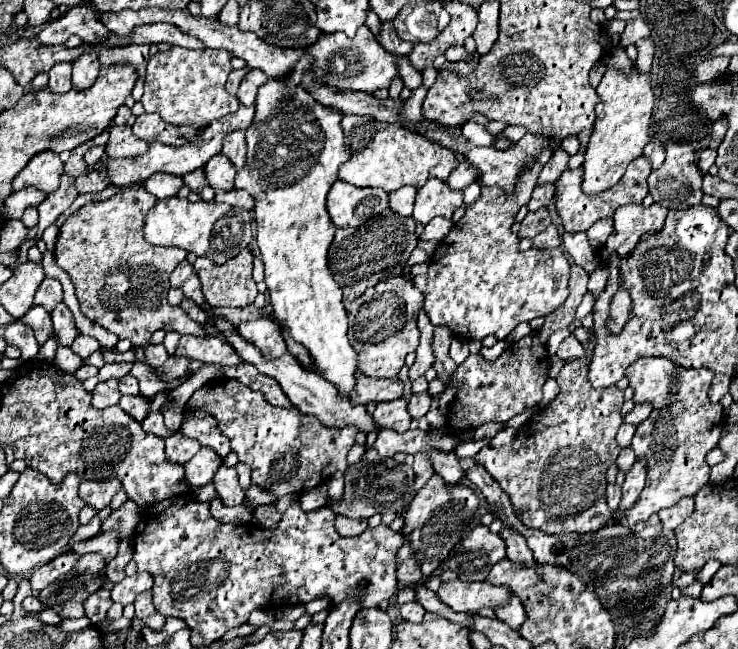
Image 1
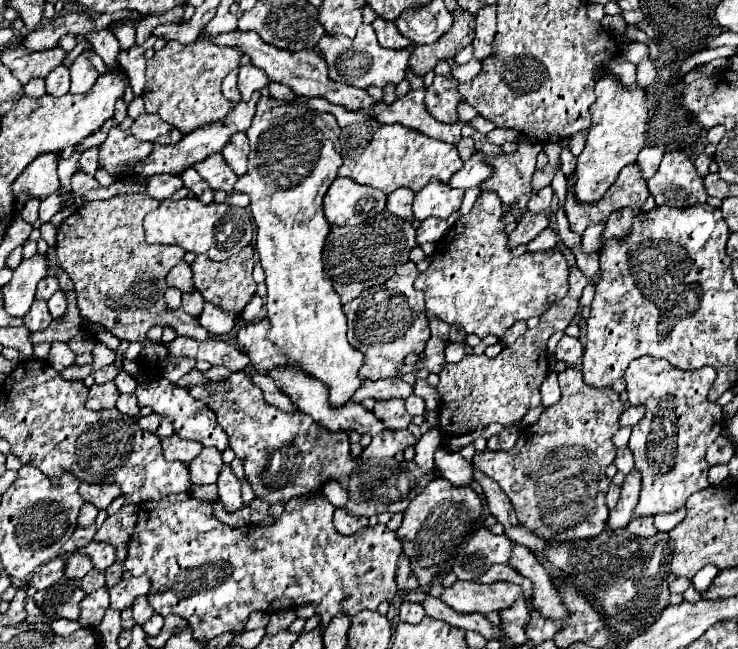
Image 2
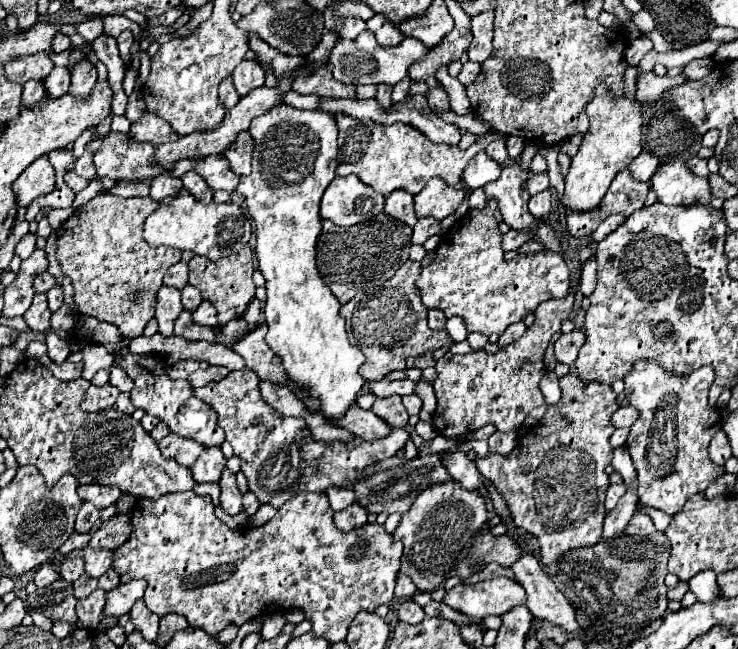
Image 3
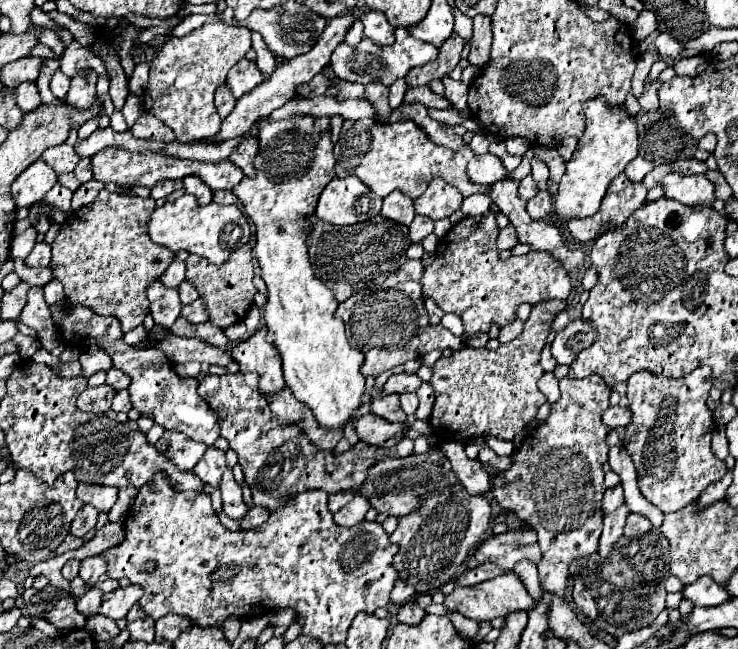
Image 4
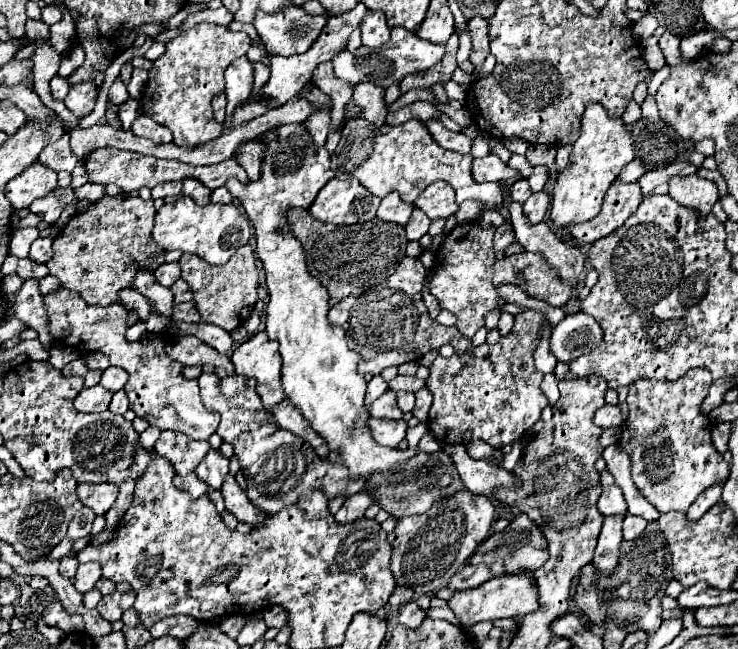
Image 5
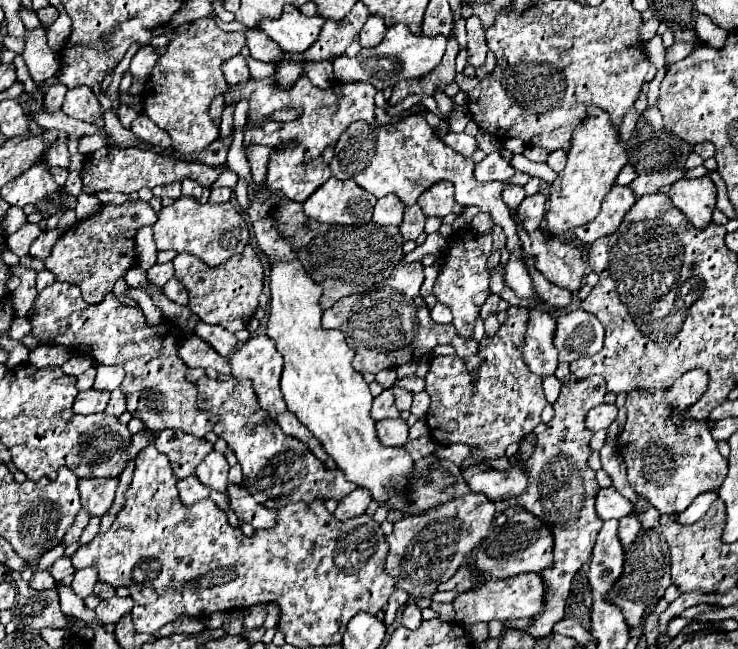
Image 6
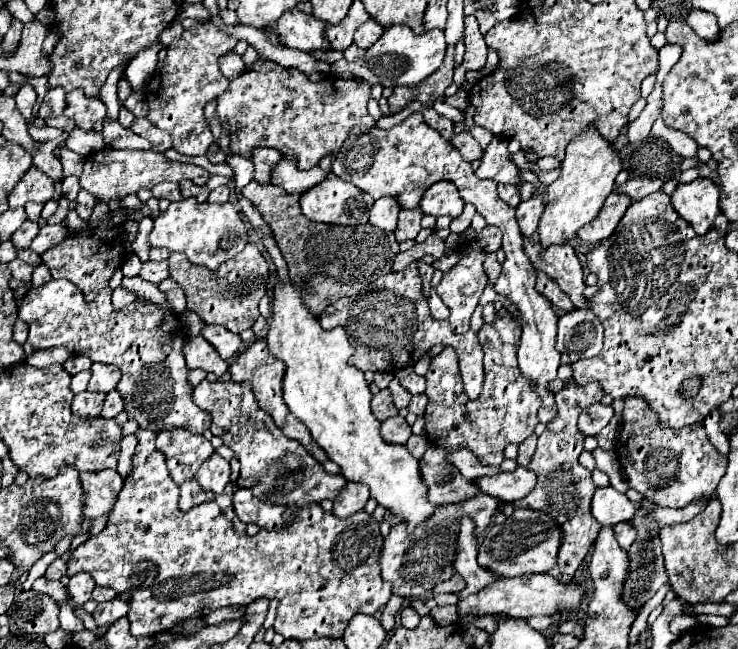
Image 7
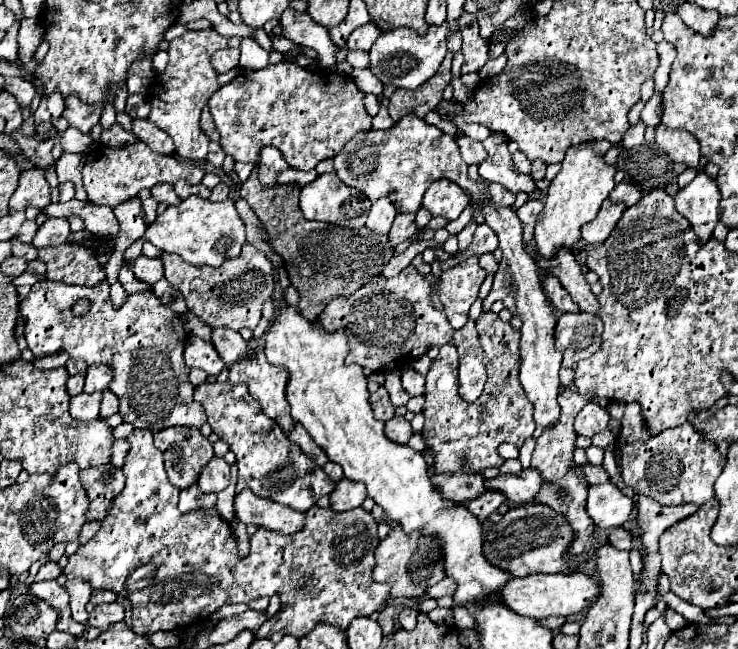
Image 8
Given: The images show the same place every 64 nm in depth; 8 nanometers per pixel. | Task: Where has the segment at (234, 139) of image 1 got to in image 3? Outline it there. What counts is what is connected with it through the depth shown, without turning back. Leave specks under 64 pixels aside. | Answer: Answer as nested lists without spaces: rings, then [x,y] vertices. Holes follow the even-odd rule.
[[[240,132],[238,140],[234,140],[234,144],[230,144],[224,152],[224,158],[230,162],[230,168],[234,172],[238,172],[238,176],[246,176],[250,174],[250,160],[252,160],[252,138],[248,132]]]

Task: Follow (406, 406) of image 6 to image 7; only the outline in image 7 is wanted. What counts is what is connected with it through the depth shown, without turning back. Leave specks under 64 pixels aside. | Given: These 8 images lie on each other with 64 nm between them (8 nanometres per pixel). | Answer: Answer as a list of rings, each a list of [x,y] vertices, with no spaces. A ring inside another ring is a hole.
[[[394,378],[392,382],[390,382],[390,392],[392,392],[392,396],[394,396],[394,406],[400,410],[400,408],[406,408],[408,404],[410,404],[410,398],[412,398],[412,394],[408,394],[406,392],[406,388],[402,388],[400,386],[400,382],[398,382],[398,378]]]

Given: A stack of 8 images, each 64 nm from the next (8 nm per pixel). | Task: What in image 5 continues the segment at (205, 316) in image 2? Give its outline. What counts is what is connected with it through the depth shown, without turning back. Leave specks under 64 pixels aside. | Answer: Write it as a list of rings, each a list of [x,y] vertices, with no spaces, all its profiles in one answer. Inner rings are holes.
[[[184,302],[184,304],[176,304],[174,306],[174,314],[172,314],[172,320],[178,322],[200,322],[202,318],[198,316],[198,310],[194,308],[194,302]]]

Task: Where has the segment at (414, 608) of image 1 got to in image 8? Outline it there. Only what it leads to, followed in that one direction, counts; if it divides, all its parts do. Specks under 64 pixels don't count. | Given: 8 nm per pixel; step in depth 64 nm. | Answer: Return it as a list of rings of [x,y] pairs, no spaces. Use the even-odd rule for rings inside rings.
[[[402,608],[400,614],[398,614],[398,622],[400,622],[400,626],[402,626],[404,630],[412,630],[412,628],[416,626],[416,616],[418,616],[416,610],[412,610],[412,608]]]

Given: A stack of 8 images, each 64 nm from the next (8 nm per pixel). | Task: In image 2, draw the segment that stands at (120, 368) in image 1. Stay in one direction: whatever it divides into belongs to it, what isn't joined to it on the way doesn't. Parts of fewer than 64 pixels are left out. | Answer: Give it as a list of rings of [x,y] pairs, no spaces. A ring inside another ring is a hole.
[[[110,364],[110,366],[104,366],[100,368],[98,372],[94,372],[94,378],[96,378],[96,384],[106,384],[110,380],[114,380],[114,376],[118,376],[120,368],[116,364]]]

